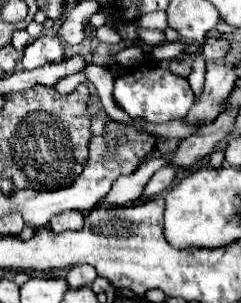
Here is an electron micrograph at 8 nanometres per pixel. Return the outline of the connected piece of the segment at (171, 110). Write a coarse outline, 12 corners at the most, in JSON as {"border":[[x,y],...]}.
{"border":[[160,65],[116,77],[114,101],[150,123],[184,119],[196,97]]}

